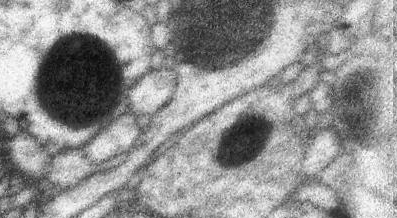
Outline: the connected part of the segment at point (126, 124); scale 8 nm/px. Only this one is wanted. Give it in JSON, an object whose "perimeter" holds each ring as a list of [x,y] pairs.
{"perimeter":[[[125,111],[82,146],[85,156],[95,168],[108,158],[121,152],[125,154],[137,142],[143,128],[137,125],[135,117],[133,113]]]}

